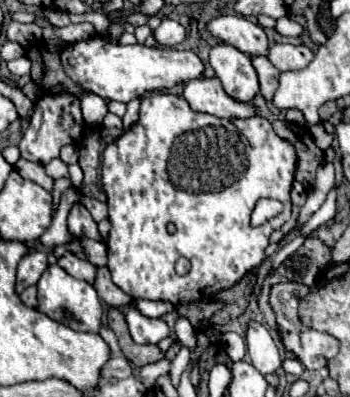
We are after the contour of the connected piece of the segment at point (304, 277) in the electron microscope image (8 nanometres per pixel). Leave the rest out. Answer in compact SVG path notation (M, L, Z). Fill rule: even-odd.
M305 238L303 246L291 254L273 276L265 278L261 296L259 296L259 308L269 324L271 330L275 330L279 336L279 328L277 328L277 318L273 316L273 308L269 304L269 292L273 284L279 284L283 280L291 280L291 282L301 282L301 284L313 284L315 274L319 274L321 270L325 270L331 264L331 248L325 246L319 238Z

